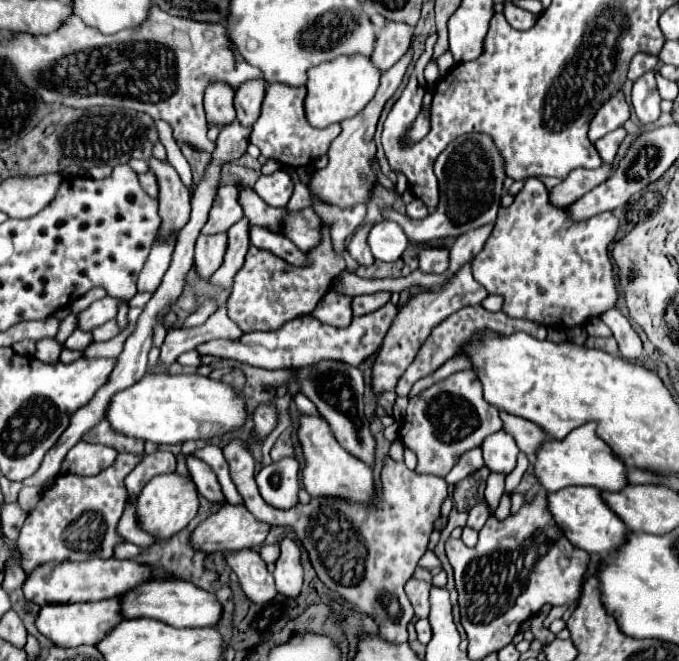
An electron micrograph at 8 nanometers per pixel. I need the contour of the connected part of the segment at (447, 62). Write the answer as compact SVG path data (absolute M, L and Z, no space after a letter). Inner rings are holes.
M447 51L437 60L437 65L439 68L439 73L441 77L445 75L455 66L455 61L453 55L450 51Z

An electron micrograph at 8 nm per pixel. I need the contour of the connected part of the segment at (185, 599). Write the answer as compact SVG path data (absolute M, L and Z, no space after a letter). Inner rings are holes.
M181 579L149 581L149 583L135 587L127 595L123 595L121 611L125 611L127 619L149 617L149 619L157 619L157 621L169 623L171 627L179 627L179 629L183 629L183 627L193 627L193 629L195 627L217 627L223 619L223 607L213 593L199 589L197 585L193 585L189 581L181 581Z

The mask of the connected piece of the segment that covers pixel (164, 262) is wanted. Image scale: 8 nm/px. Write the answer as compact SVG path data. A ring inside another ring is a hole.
M169 237L163 243L159 243L159 241L153 243L153 251L149 253L149 259L139 275L139 281L137 281L139 293L153 293L159 287L159 283L169 267L173 243L175 243L175 237Z

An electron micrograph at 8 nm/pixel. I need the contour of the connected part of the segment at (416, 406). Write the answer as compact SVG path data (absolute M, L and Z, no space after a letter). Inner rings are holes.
M467 369L449 375L447 379L421 391L417 397L411 397L399 437L411 451L415 451L419 459L415 469L417 473L445 477L463 453L479 447L487 435L499 431L501 427L499 409L485 403L481 383L477 383L477 377Z

